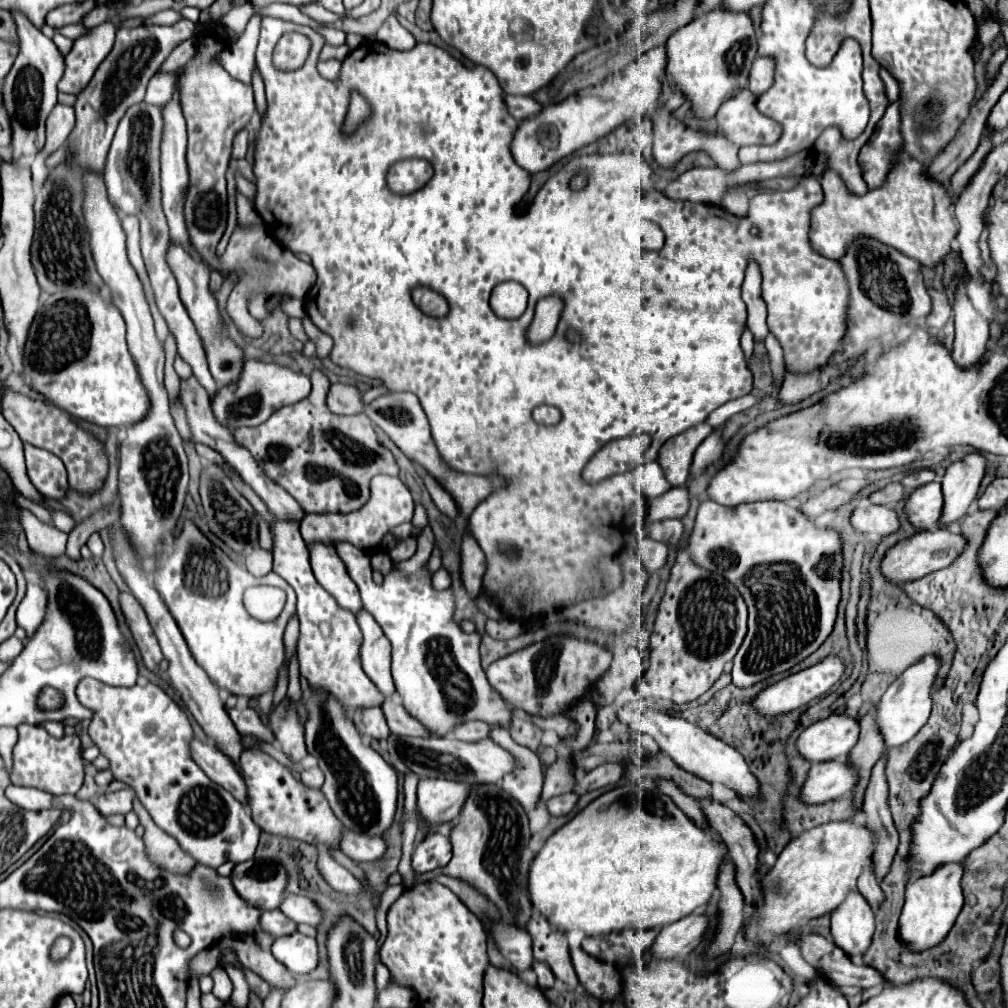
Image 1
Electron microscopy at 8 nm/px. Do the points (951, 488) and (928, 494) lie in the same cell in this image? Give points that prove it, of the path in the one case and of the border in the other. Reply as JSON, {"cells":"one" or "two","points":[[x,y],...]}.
{"cells":"two","points":[[938,526],[937,523],[940,519],[941,511],[943,508],[941,481],[939,479]]}

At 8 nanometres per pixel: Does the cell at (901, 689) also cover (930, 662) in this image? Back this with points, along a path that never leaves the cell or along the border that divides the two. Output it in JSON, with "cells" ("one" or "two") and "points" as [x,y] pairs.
{"cells":"one","points":[[918,680]]}

